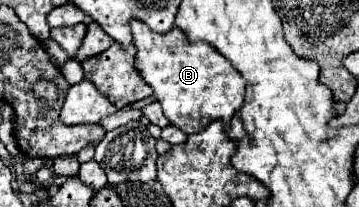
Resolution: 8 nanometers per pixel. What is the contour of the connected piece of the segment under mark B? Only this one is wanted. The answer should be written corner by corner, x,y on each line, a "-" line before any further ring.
131,19
131,31
133,45
137,49
135,69
139,71
143,81
153,87
165,117
175,127
191,135
193,113
199,113
203,127
215,119
221,119
231,139
237,141
245,135
241,123
233,119
237,109
243,105
245,81
239,71
235,71
227,63
227,59
223,59
223,55
215,53
215,49
207,43
189,43
187,35
179,27
173,27
167,33
155,33
143,21

